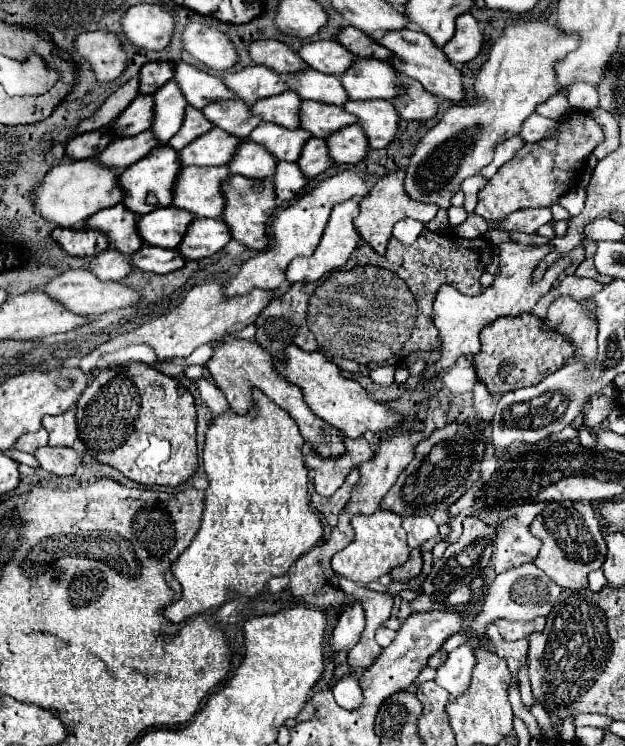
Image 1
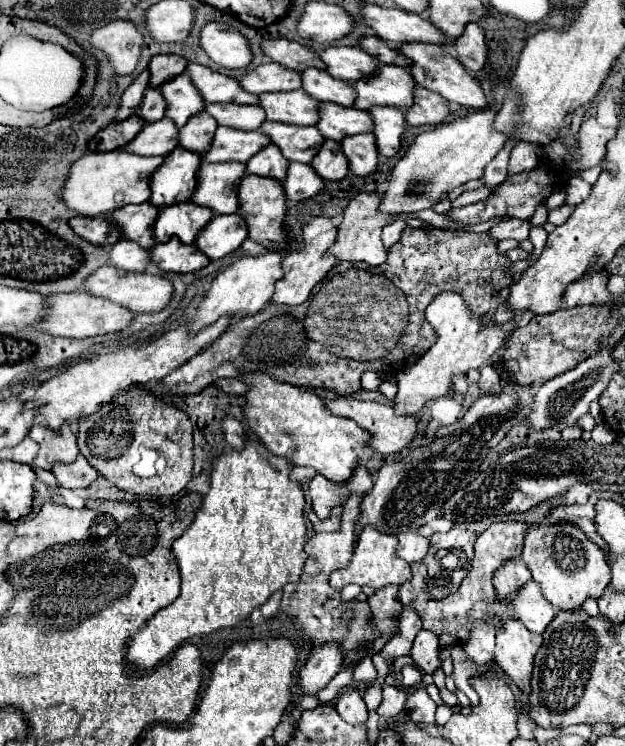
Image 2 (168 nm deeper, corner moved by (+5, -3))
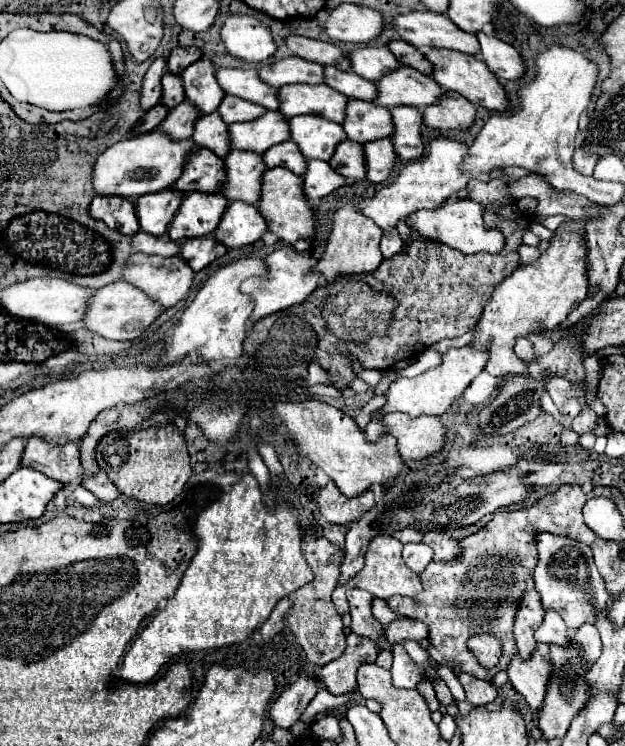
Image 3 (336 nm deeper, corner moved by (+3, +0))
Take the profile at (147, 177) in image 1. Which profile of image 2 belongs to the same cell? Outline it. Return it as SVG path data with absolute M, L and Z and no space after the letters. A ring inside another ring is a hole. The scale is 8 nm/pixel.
M175 148L165 156L163 166L159 166L151 178L151 204L163 208L183 200L191 200L191 190L195 190L195 170L201 166L201 154L185 148Z

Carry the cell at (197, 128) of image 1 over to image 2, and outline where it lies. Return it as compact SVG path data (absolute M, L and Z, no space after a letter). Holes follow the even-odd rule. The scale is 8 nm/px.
M199 112L195 118L191 118L191 122L181 128L179 146L203 154L203 150L207 150L207 146L211 144L217 126L219 124L215 122L215 118L211 118L207 112Z

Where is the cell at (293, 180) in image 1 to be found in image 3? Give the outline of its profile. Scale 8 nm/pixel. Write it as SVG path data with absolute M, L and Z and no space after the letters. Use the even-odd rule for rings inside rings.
M309 159L307 161L307 171L303 175L305 197L309 197L309 199L321 199L321 197L329 195L331 191L339 189L345 183L347 183L347 179L343 179L341 175L337 175L329 167L327 161L319 161L319 159Z

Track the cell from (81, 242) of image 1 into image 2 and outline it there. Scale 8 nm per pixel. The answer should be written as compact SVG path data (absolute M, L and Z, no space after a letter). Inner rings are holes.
M105 216L103 218L71 218L69 220L69 226L85 240L93 242L93 244L99 244L99 246L105 246L105 244L115 244L117 240L121 240L121 234L119 234L119 228L107 220Z

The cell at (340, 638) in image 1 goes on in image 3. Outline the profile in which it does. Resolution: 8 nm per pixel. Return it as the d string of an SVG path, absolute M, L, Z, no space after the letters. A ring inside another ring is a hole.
M301 675L295 683L291 683L279 699L269 709L269 719L277 727L289 729L307 709L309 701L317 695L321 681L315 675Z

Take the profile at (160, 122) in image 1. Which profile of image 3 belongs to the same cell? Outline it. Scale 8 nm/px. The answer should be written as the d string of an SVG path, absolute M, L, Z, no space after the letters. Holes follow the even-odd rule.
M199 59L187 67L181 73L181 81L185 87L185 101L189 101L199 113L213 113L225 95L215 83L213 63L207 59Z

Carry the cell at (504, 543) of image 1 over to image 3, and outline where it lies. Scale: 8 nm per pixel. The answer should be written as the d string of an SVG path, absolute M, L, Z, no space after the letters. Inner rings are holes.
M529 589L517 609L515 615L515 641L521 657L529 657L535 647L533 631L537 629L537 623L543 619L543 605L535 589Z

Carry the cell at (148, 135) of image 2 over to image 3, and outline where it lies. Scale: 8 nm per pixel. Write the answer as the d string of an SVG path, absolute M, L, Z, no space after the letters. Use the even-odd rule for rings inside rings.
M183 101L181 105L173 107L169 111L169 115L165 117L165 121L159 123L157 131L165 133L167 137L171 137L173 141L183 141L183 139L189 139L191 133L193 133L193 123L195 119L199 117L201 113L191 107L187 101Z

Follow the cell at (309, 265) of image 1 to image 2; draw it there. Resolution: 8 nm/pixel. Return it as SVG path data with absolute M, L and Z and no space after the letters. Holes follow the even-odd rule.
M313 218L305 230L303 230L303 248L295 250L295 252L285 255L282 261L283 278L277 282L275 286L275 294L271 298L271 302L275 304L289 304L289 306L297 306L297 304L303 304L311 290L327 276L327 272L337 264L337 260L327 252L333 242L335 242L335 234L337 234L337 228L333 226L333 222L329 218Z

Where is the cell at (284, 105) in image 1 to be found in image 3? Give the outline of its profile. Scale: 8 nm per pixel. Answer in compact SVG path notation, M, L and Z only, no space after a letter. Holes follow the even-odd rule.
M285 85L279 89L279 113L283 117L321 115L329 121L341 123L345 119L347 97L331 91L329 85Z

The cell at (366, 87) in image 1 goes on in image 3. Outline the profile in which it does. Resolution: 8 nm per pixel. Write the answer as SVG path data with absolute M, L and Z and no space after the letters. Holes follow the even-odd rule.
M399 67L379 81L375 81L377 99L375 105L381 107L395 107L395 105L411 105L411 107L427 107L437 103L441 95L441 87L423 73L415 71L413 67Z

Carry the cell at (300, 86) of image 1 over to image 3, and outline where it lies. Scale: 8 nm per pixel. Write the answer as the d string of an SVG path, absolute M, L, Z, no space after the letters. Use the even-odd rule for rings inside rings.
M325 67L325 83L349 99L371 101L373 95L377 95L377 89L371 81L365 81L351 71L339 71L335 67Z

